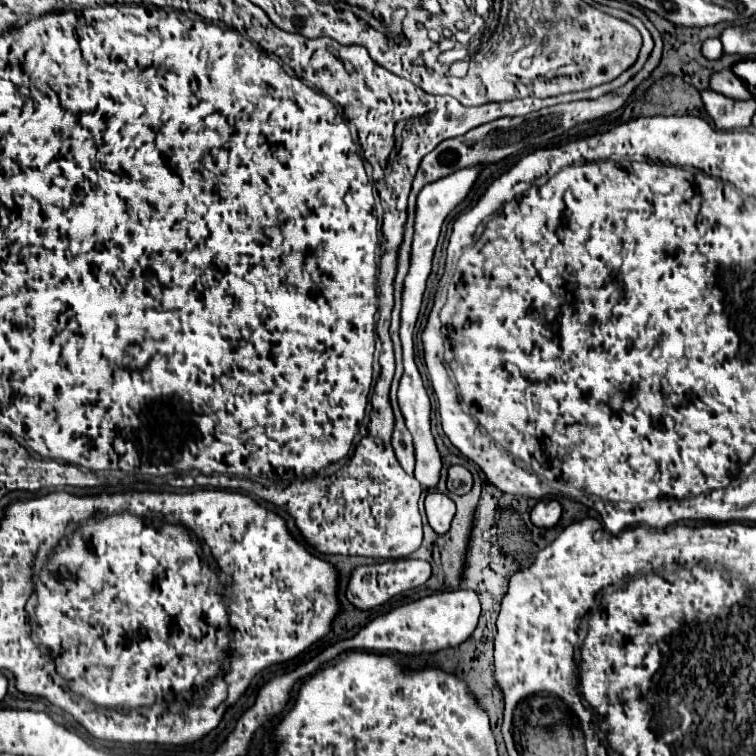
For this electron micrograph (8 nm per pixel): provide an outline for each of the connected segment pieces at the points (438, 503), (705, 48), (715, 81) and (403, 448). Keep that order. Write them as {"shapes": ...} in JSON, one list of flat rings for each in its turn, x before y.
{"shapes":[[[430,492,430,494,426,496,424,506,426,506,428,524,434,528,434,532,438,532,438,534,448,532,450,522,452,522,454,512,456,512,454,502,452,502,446,494,440,494,440,492]],[[708,38,704,40,702,44,702,54,708,58,708,60,716,60,722,56,722,44,718,38]],[[732,70,714,72,710,76,710,90,720,92,728,98,736,98,736,100,750,98,750,92,746,92,746,86,742,84,742,80,738,80,738,76,734,76]],[[394,416,394,434,392,434,392,448,394,454,400,462,400,466,404,468,406,474,412,474,414,470,414,448,412,448,412,436,404,424,402,416]]]}

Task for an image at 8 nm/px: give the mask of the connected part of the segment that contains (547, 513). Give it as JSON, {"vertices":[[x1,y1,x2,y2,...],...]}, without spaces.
{"vertices":[[544,498,532,508,530,520,538,528,552,528,560,520,560,514,562,514,562,506,558,504,558,500]]}

